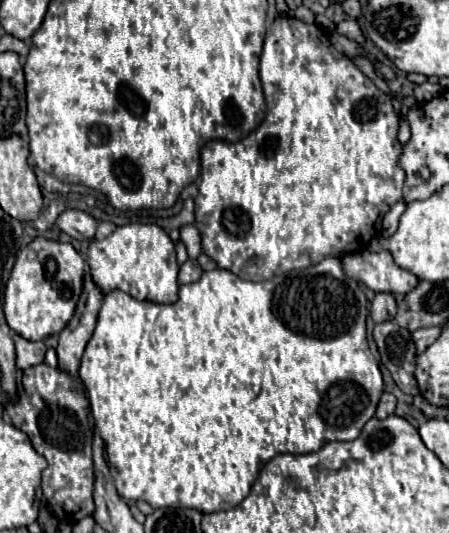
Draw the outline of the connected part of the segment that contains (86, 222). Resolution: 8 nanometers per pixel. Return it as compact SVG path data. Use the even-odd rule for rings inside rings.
M67 208L57 218L57 228L61 228L61 232L69 234L75 240L91 240L91 238L95 238L97 226L99 226L99 222L91 214L83 212L83 210Z

